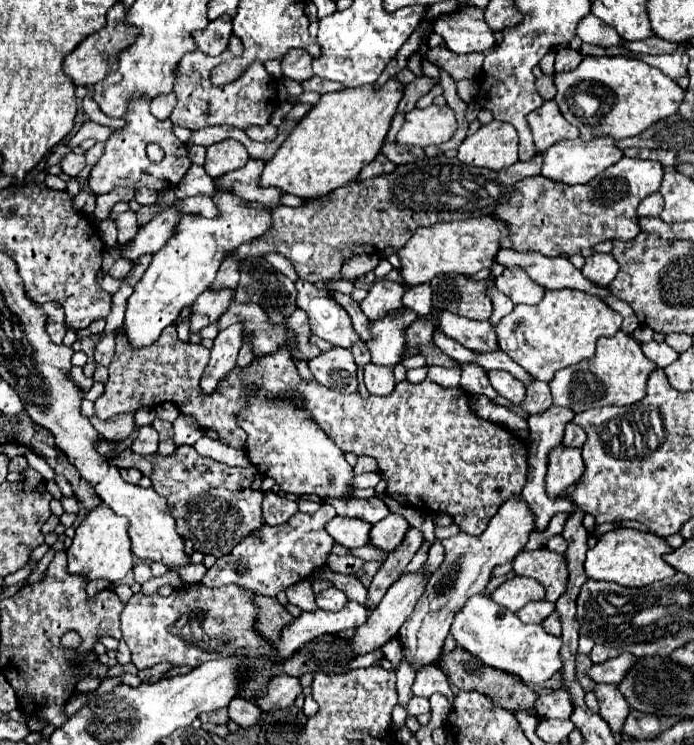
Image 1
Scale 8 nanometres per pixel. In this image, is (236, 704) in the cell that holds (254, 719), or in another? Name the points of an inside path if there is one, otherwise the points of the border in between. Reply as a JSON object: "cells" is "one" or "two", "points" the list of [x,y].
{"cells":"one","points":[[240,718]]}

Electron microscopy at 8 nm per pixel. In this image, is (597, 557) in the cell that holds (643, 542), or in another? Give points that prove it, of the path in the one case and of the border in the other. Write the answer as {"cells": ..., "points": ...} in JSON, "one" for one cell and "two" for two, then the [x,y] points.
{"cells":"one","points":[[632,549],[607,557]]}

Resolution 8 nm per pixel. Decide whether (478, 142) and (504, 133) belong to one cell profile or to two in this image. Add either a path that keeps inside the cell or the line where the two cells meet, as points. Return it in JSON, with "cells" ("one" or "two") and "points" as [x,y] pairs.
{"cells":"one","points":[[491,137]]}

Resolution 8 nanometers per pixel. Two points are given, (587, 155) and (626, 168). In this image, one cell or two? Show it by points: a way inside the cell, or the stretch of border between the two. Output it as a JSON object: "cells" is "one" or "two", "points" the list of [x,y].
{"cells":"two","points":[[540,174],[569,185],[585,184],[591,181],[591,179],[597,178],[597,175],[606,171],[615,163],[618,163],[624,156]]}

